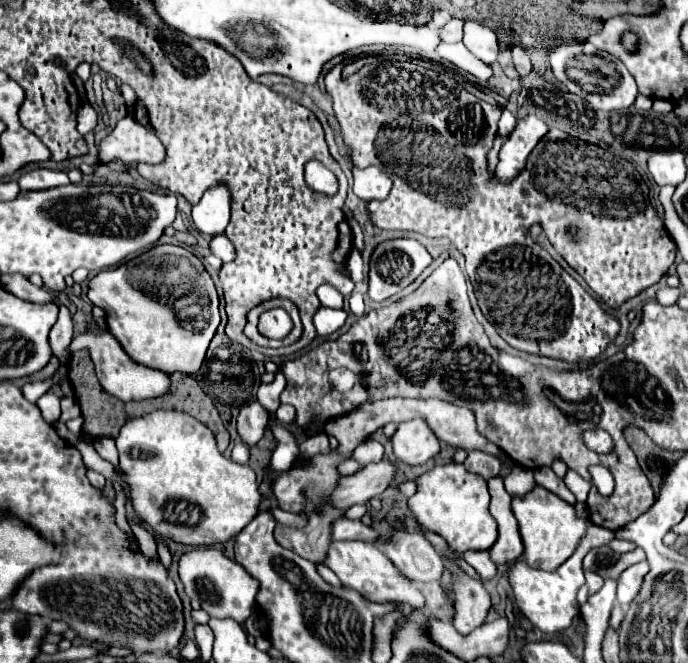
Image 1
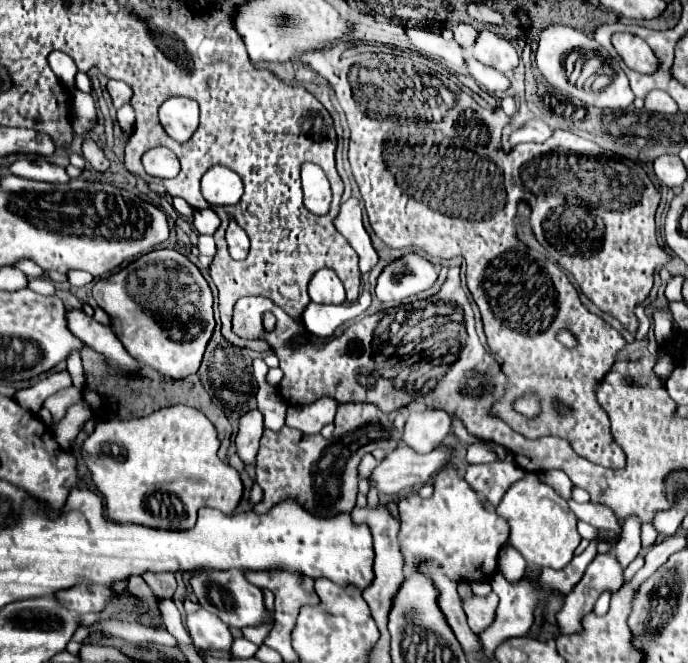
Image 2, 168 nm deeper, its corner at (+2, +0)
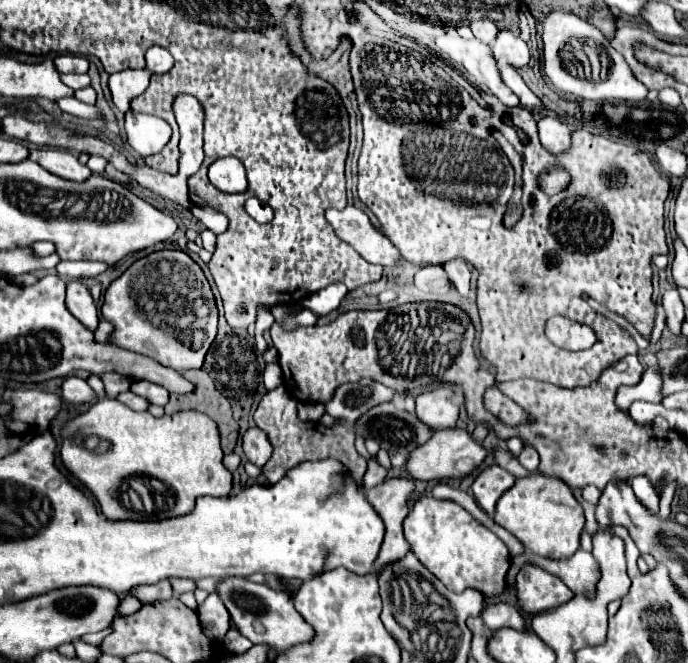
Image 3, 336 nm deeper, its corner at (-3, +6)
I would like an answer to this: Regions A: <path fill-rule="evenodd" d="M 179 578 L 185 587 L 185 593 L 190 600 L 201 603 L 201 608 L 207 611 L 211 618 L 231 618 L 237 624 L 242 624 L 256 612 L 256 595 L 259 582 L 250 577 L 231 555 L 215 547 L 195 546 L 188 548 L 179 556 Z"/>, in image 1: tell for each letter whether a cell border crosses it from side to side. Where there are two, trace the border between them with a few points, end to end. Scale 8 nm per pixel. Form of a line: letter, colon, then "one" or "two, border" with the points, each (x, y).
A: one

